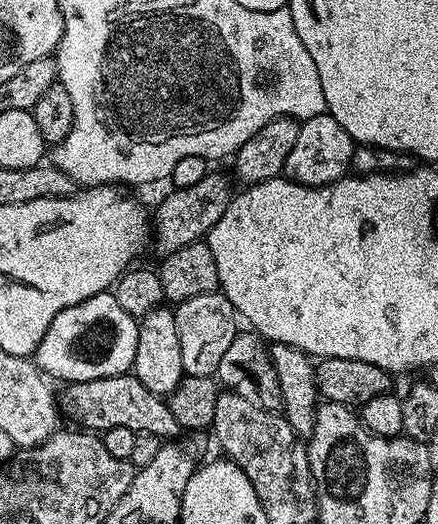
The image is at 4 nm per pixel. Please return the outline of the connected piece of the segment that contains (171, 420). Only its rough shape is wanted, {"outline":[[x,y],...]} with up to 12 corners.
{"outline":[[133,372],[72,381],[60,409],[86,431],[174,439],[176,415]]}

